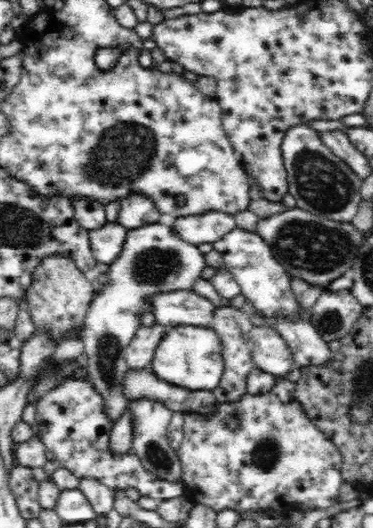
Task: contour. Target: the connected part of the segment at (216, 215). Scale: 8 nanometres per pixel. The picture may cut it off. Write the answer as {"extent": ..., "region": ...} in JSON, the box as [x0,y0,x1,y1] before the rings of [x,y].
{"extent":[171,211,236,247],"region":[[[222,211],[177,217],[171,226],[182,241],[196,247],[203,243],[214,244],[236,227],[234,216]]]}

